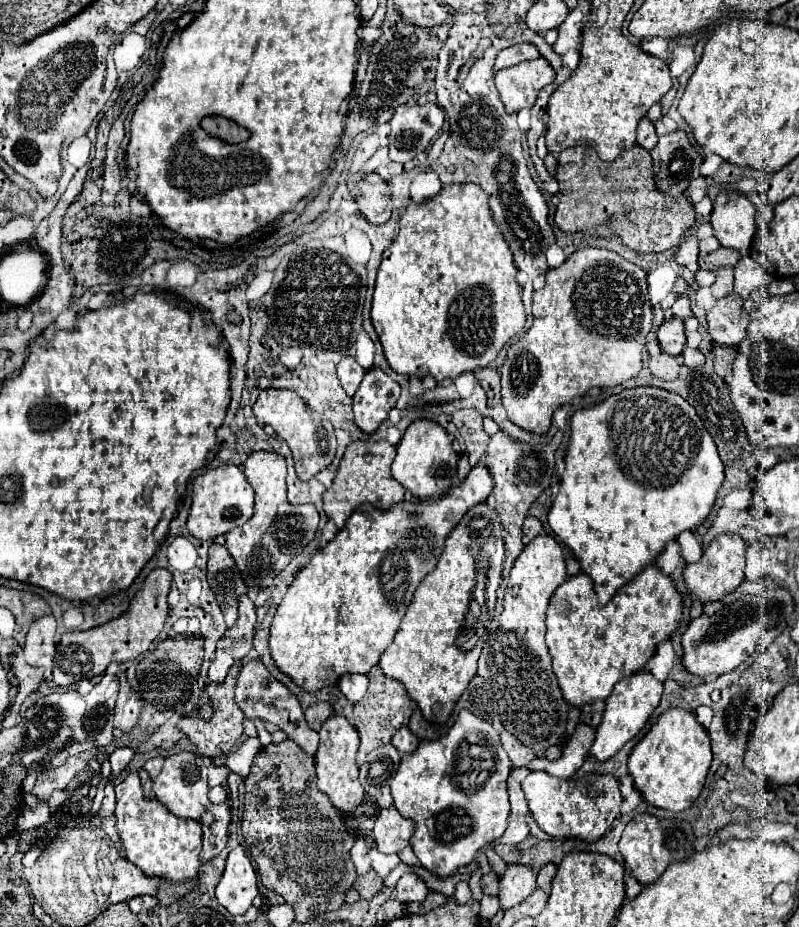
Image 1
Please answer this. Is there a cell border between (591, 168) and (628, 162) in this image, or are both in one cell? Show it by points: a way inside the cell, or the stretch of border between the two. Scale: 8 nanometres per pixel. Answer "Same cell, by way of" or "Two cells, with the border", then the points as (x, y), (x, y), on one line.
Same cell, by way of (610, 170)

